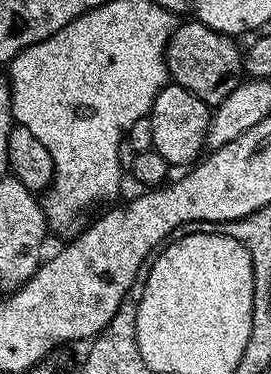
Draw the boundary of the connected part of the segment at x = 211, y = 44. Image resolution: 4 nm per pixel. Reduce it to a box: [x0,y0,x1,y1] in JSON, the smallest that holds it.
[164,19,245,107]

